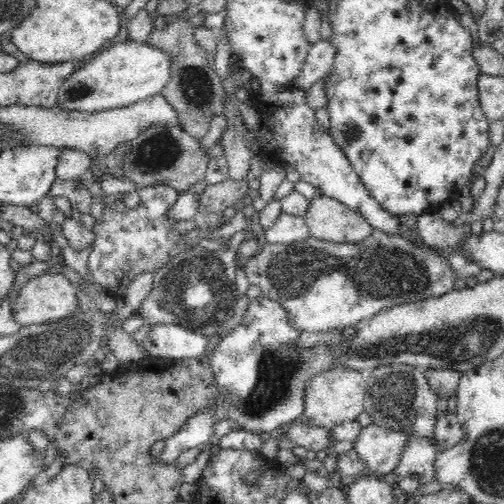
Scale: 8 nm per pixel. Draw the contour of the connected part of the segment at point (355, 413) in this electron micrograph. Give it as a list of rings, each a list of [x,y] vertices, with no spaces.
[[[334,369],[316,376],[316,379],[308,384],[304,422],[312,427],[332,429],[347,420],[356,420],[366,410],[364,400],[367,399],[369,388],[366,373],[356,369]]]

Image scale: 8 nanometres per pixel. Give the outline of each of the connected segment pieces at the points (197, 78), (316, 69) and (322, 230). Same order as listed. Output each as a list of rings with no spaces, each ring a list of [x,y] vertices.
[[[176,18],[164,28],[155,28],[145,40],[146,43],[170,51],[175,57],[172,64],[172,81],[161,93],[168,103],[179,113],[183,131],[202,140],[210,128],[214,116],[224,114],[224,87],[222,78],[212,69],[207,61],[207,53],[196,42],[195,27],[188,18]]]
[[[320,39],[312,44],[292,87],[300,91],[310,91],[317,82],[325,81],[331,71],[334,57],[335,50],[329,39]]]
[[[317,195],[310,200],[310,204],[305,217],[310,237],[326,242],[352,244],[362,242],[373,232],[360,214],[336,199]]]

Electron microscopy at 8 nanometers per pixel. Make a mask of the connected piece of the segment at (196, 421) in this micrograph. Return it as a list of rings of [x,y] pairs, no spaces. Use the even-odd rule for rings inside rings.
[[[214,410],[192,416],[188,424],[180,428],[180,432],[176,432],[174,436],[165,440],[162,452],[157,458],[153,457],[153,460],[157,460],[160,464],[175,464],[184,450],[208,443],[208,439],[214,434],[215,425]]]

